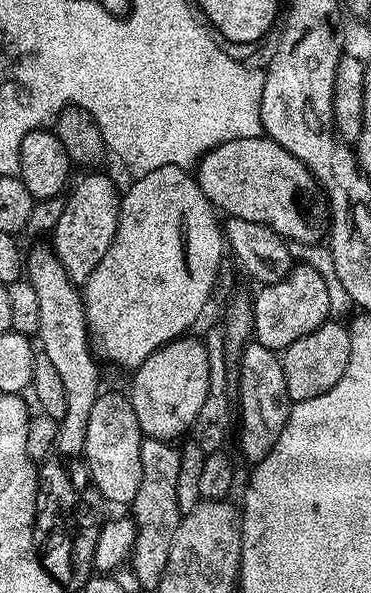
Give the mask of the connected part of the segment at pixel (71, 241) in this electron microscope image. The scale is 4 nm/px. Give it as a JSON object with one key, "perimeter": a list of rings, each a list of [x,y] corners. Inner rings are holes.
{"perimeter":[[[100,170],[84,175],[88,176],[71,185],[62,216],[50,233],[50,247],[56,253],[58,262],[62,262],[66,274],[74,282],[88,280],[90,274],[94,274],[98,262],[106,258],[106,250],[110,250],[116,237],[122,199],[121,193],[116,193],[115,182],[110,177],[103,176]]]}

